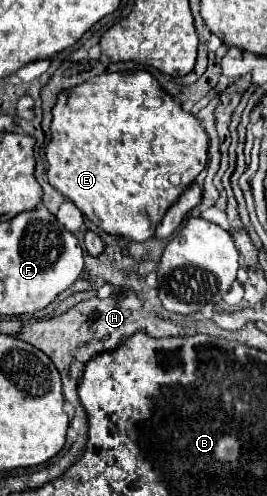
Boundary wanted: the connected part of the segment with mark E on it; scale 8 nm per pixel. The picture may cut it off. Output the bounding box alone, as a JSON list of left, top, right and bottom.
[45,70,209,242]

